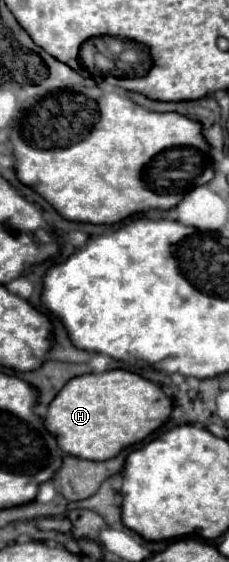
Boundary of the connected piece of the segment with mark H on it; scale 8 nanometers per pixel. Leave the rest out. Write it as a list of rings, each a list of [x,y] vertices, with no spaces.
[[[113,369],[107,373],[89,373],[71,379],[51,401],[45,425],[57,437],[59,447],[69,455],[105,461],[117,457],[125,447],[143,441],[147,435],[165,425],[171,411],[173,401],[157,383],[125,369]]]

